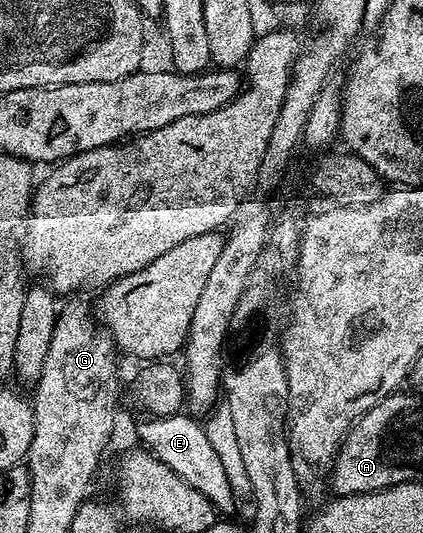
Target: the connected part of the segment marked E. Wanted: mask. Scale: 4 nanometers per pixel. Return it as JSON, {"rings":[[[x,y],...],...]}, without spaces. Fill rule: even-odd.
{"rings":[[[179,412],[166,417],[147,417],[138,428],[144,442],[143,447],[164,462],[172,471],[194,490],[199,490],[220,514],[230,514],[238,499],[226,475],[221,459],[218,457],[206,434],[205,427],[194,419]]]}

